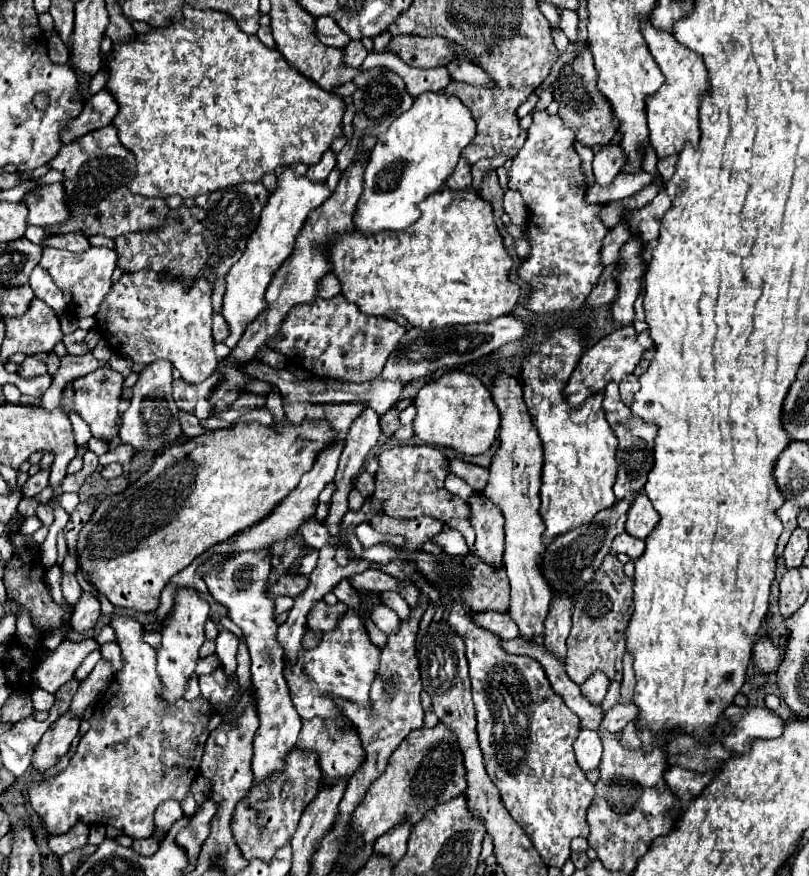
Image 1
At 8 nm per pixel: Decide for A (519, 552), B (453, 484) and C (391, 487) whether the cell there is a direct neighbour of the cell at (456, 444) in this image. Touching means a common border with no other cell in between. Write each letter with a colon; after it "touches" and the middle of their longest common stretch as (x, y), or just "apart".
A: touches (498, 410)
B: apart
C: touches (430, 445)

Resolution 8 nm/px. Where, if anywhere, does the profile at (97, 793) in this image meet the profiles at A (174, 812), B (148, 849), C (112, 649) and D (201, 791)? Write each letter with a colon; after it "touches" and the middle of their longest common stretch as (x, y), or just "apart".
A: touches (157, 808)
B: touches (144, 837)
C: touches (120, 657)
D: touches (192, 782)

